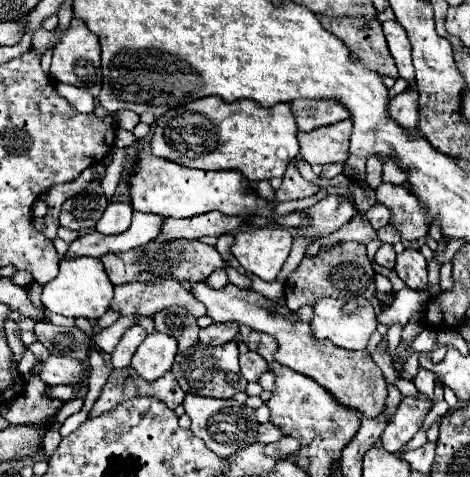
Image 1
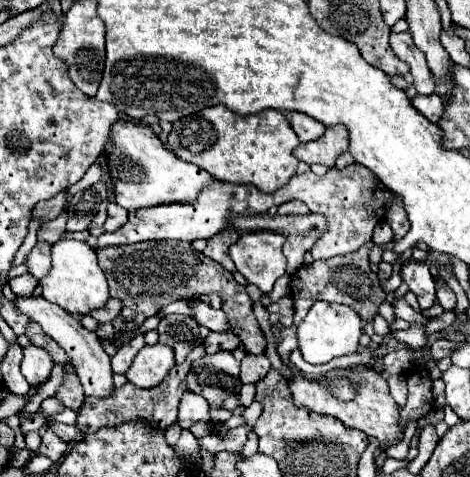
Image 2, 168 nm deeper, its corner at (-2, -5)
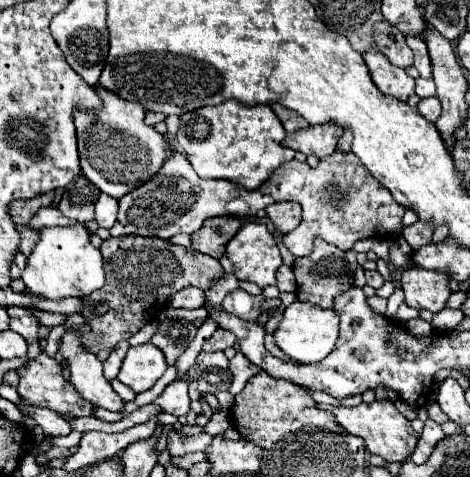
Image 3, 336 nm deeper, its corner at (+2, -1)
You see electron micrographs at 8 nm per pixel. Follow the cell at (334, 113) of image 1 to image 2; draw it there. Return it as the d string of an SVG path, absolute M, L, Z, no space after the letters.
M288 111L288 113L284 113L284 117L288 119L288 123L292 125L294 133L298 135L298 139L300 139L302 143L308 143L308 141L312 141L312 139L318 139L318 137L326 131L324 125L320 125L316 119L308 117L308 115L304 115L304 113Z

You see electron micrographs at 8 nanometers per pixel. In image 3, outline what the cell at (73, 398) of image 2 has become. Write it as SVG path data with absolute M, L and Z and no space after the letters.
M40 355L32 361L28 361L24 367L18 369L18 375L20 375L20 385L18 385L18 393L20 397L28 403L28 405L38 405L38 407L46 407L46 409L52 409L52 411L58 411L58 413L68 413L68 415L74 415L74 417L86 417L86 415L92 415L92 405L90 401L84 401L76 389L70 385L70 381L64 379L64 371L62 367L48 355Z

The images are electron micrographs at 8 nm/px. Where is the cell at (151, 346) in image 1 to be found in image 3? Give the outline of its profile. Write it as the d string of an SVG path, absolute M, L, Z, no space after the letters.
M144 343L128 349L118 379L134 393L142 393L152 389L152 385L164 375L166 367L164 353L152 343Z

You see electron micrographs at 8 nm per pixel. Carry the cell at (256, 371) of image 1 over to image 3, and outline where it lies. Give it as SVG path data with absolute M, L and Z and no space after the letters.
M236 353L236 357L230 361L230 371L232 371L232 385L230 385L230 393L234 393L234 395L238 395L242 389L244 389L244 385L248 383L248 379L250 377L254 377L258 371L260 371L260 367L258 365L254 365L254 363L250 363L246 357L244 357L244 353Z

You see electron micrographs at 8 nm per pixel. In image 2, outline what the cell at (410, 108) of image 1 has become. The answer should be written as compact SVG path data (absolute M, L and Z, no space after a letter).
M416 95L412 105L432 123L438 123L444 113L444 101L438 95Z

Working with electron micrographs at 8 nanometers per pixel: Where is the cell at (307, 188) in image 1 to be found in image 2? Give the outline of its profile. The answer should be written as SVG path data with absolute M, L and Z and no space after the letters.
M288 201L278 207L280 215L306 215L308 207L302 201Z

